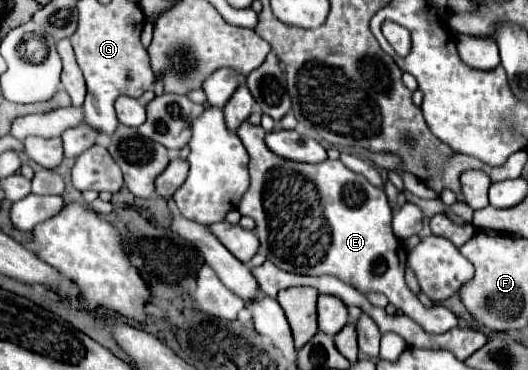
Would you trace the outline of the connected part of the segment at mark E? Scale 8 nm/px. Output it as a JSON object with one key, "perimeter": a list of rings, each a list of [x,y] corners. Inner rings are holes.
{"perimeter":[[[243,123],[237,135],[251,157],[251,185],[239,203],[239,213],[255,221],[261,251],[269,251],[267,259],[271,263],[291,273],[335,275],[363,293],[383,293],[391,305],[401,309],[427,333],[445,333],[457,327],[457,317],[447,307],[425,307],[407,287],[405,263],[399,259],[401,241],[391,229],[391,207],[383,189],[347,169],[341,161],[295,163],[275,155],[265,145],[263,127]],[[311,201],[319,203],[323,211],[311,211]]]}

